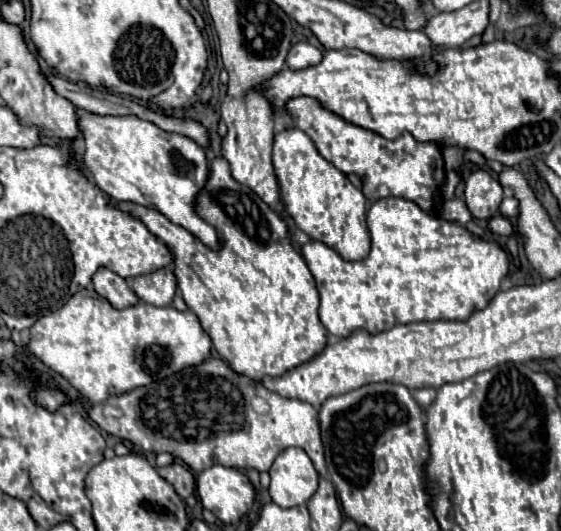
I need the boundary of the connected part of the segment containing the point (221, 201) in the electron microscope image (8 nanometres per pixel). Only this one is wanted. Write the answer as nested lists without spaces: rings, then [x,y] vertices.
[[[215,158],[211,162],[211,176],[197,198],[197,214],[211,226],[215,226],[223,242],[223,248],[219,252],[209,250],[193,234],[179,226],[173,226],[173,222],[169,222],[155,210],[131,202],[119,202],[117,206],[139,218],[159,240],[163,240],[171,248],[181,296],[189,310],[197,314],[217,354],[231,366],[233,372],[247,376],[253,382],[261,382],[265,376],[283,376],[287,370],[309,362],[325,348],[329,332],[319,320],[319,292],[313,274],[305,264],[305,258],[299,250],[293,248],[287,236],[287,224],[251,188],[231,178],[225,158]]]

